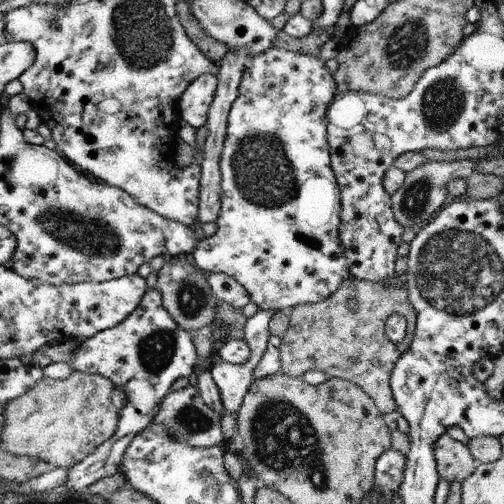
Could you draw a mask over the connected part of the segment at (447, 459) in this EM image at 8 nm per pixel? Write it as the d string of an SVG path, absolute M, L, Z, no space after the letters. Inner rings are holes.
M445 433L435 444L435 458L438 462L440 479L448 483L462 483L471 476L478 464L471 456L471 450Z

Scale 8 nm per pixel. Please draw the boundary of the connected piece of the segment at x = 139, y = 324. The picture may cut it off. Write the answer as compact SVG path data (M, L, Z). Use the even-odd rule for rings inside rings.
M156 286L147 290L147 295L143 297L142 303L123 323L101 331L99 335L80 342L72 361L68 364L70 364L73 370L101 375L112 380L112 383L116 384L116 387L122 388L122 391L125 392L127 406L124 406L119 411L119 425L115 435L98 447L85 460L67 470L64 486L68 491L80 492L88 490L91 484L122 471L123 459L127 453L127 449L131 447L131 444L135 441L135 437L141 431L144 431L151 424L152 420L154 420L166 396L172 392L174 382L182 377L193 378L197 371L197 358L196 348L194 347L192 338L190 338L190 334L179 328L176 322L170 317L170 314L166 310L166 305L164 305L162 300L162 294L160 294Z

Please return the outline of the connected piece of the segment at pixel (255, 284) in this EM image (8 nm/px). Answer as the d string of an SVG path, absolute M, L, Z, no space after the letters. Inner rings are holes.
M277 47L250 59L242 74L239 94L227 119L221 155L221 212L216 222L219 229L214 236L201 236L189 259L206 276L223 273L235 278L259 310L278 312L288 306L327 300L344 280L352 278L339 238L342 190L331 168L327 142L326 112L337 94L334 76L322 58ZM286 168L292 180L288 186Z

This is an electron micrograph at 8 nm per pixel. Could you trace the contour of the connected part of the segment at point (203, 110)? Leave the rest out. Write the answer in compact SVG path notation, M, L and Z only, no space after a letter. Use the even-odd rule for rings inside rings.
M210 74L193 81L179 100L181 118L195 129L206 125L217 88L218 78Z

